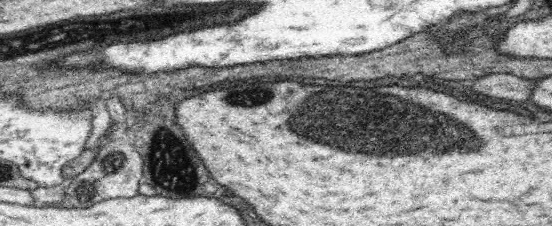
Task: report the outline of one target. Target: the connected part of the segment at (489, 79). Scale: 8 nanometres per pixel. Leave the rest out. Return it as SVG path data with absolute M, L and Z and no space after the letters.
M489 74L469 81L471 89L489 97L515 101L528 101L529 93L536 84L513 74Z

